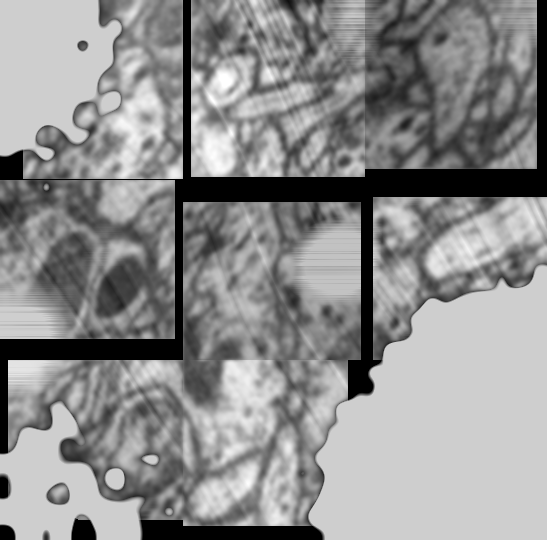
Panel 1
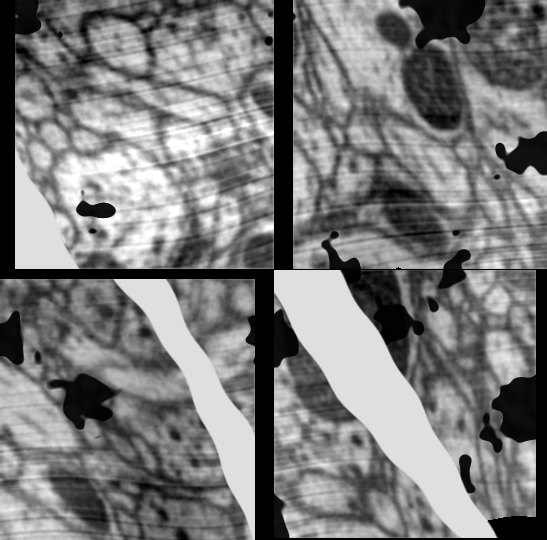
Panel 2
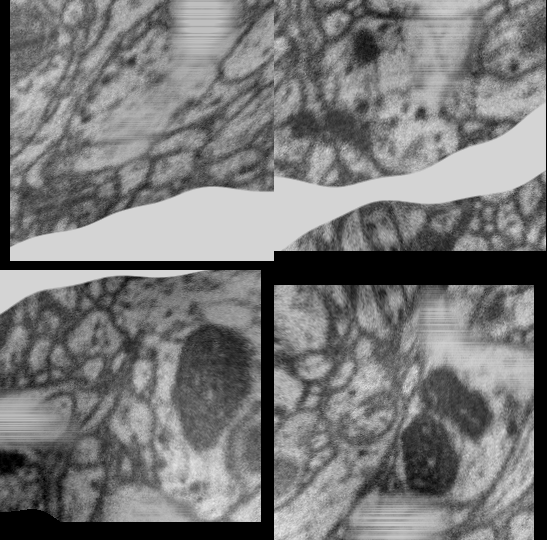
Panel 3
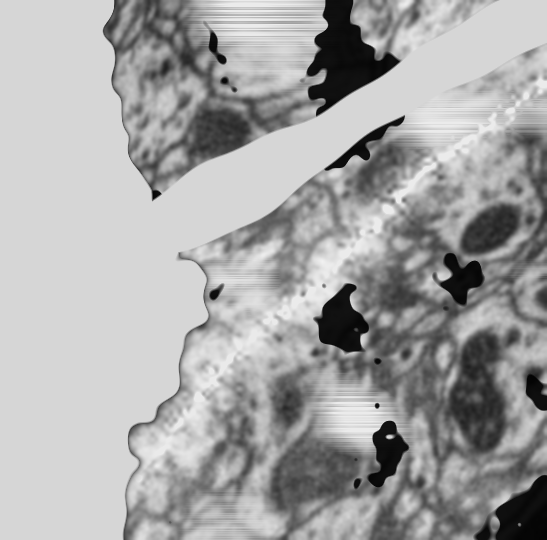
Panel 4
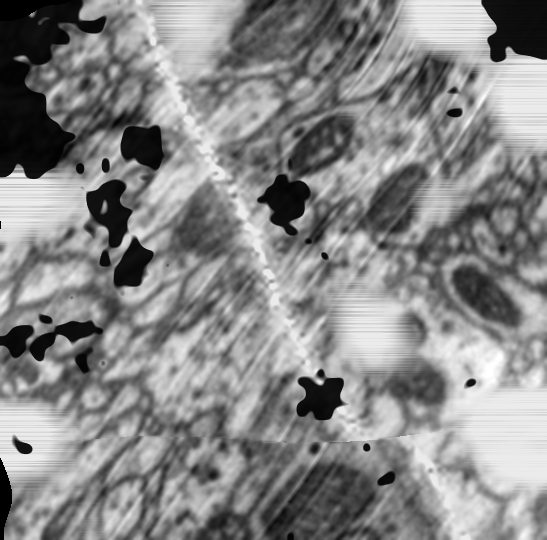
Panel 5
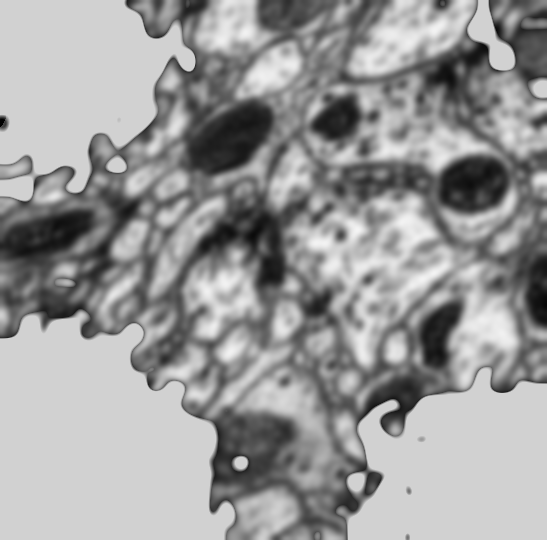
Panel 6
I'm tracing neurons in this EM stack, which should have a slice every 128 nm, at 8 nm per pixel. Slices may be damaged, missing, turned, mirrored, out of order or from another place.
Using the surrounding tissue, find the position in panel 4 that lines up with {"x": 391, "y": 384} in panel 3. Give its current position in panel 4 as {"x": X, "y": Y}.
{"x": 434, "y": 343}

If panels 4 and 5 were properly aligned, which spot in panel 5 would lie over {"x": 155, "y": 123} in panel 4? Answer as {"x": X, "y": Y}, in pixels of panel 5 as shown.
{"x": 152, "y": 204}

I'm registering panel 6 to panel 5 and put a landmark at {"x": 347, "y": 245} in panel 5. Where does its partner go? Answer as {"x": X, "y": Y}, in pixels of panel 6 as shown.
{"x": 400, "y": 223}

